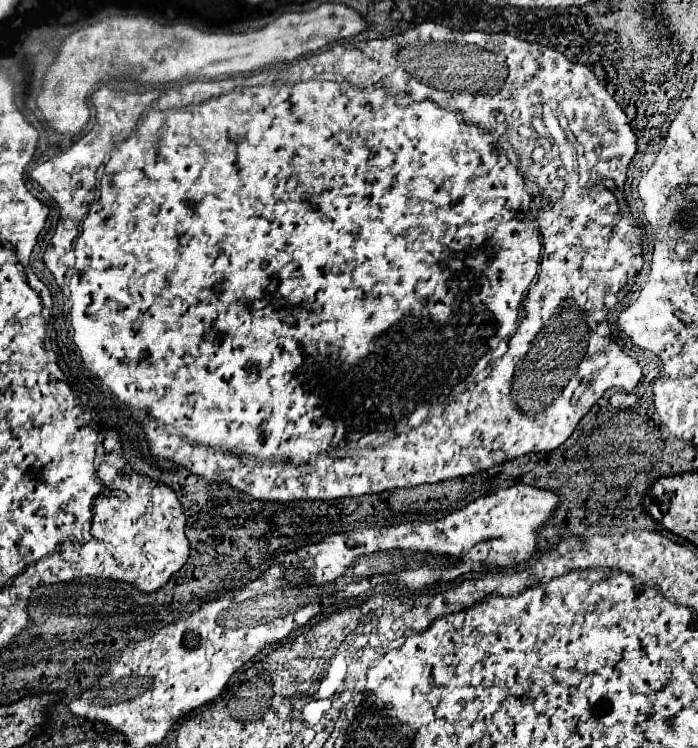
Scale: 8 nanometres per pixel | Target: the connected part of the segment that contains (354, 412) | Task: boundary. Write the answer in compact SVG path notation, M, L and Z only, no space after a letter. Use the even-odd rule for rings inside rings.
M422 22L422 24L416 24L414 28L406 30L404 34L398 34L398 36L376 38L376 40L354 42L354 44L346 42L342 46L333 47L334 45L329 50L319 54L302 57L281 68L281 70L266 69L261 73L227 77L228 79L208 78L206 80L204 78L149 86L143 86L133 81L105 83L90 97L90 110L91 113L95 113L94 128L86 136L82 136L78 142L74 142L70 150L50 158L48 162L44 162L44 164L40 164L38 168L32 170L32 178L60 206L60 220L58 220L56 232L54 232L54 236L50 240L50 246L44 252L44 264L54 274L58 284L62 282L62 278L66 274L66 266L69 269L68 281L65 282L64 288L67 287L66 294L70 294L70 300L72 300L70 318L72 318L72 328L74 328L74 344L78 346L78 350L82 354L86 370L92 372L96 378L100 378L104 386L108 386L108 390L114 394L115 399L118 398L117 403L119 407L124 402L128 406L142 408L144 412L152 414L152 417L143 427L143 431L144 429L156 429L146 430L148 450L150 450L152 456L162 458L162 460L170 460L170 462L174 462L178 466L184 466L186 470L190 470L192 474L196 474L196 476L200 476L200 478L204 478L208 482L226 482L228 486L232 486L232 488L236 488L236 490L240 490L244 494L250 494L256 500L270 500L270 502L336 500L336 498L378 494L378 492L394 490L394 488L408 488L408 486L420 486L420 484L434 484L434 482L454 480L454 478L460 478L460 476L470 476L470 474L488 470L488 468L492 468L496 464L504 464L508 460L514 460L514 458L530 454L530 452L552 452L552 450L556 450L560 444L564 444L568 440L568 436L574 432L576 424L586 416L586 412L598 402L598 398L608 388L624 388L626 392L630 392L630 390L634 390L634 386L638 384L638 380L642 376L638 362L634 358L630 358L628 354L624 354L622 348L612 342L610 326L606 322L608 310L626 296L626 292L634 284L634 278L636 278L638 270L643 265L642 229L639 224L636 224L632 214L628 212L628 204L626 204L624 194L622 194L624 192L624 180L626 180L626 168L628 168L628 164L630 164L630 160L632 160L632 156L636 152L636 136L634 136L634 132L632 132L632 128L630 128L630 124L626 120L624 110L608 94L608 90L596 80L596 76L592 74L590 68L586 68L586 66L582 66L578 62L570 62L562 52L558 52L554 48L548 48L548 46L542 46L542 44L530 44L526 40L518 40L512 34L504 34L504 32L500 32L500 34L456 32L456 30L450 30L450 28L442 26L442 24ZM162 86L167 86L167 91L163 91ZM502 122L506 123L505 131L502 130L500 132L502 136L498 136L498 126L504 126L500 124ZM536 270L538 270L538 280L536 280L536 284L530 286L532 278L536 276ZM522 300L524 300L526 314L522 316L520 326L518 326L518 314L520 314Z

